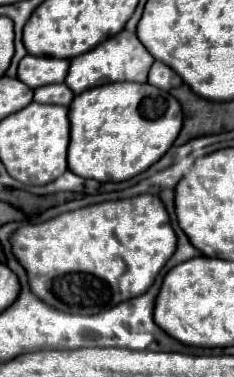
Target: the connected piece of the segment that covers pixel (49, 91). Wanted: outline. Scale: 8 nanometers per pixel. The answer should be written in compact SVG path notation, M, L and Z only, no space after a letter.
M65 83L57 85L43 85L35 89L35 101L37 103L55 103L55 105L69 105L73 101L73 91Z

